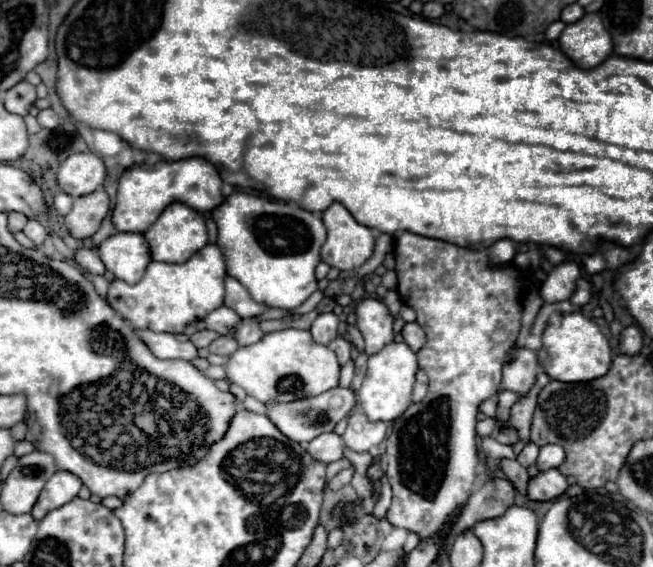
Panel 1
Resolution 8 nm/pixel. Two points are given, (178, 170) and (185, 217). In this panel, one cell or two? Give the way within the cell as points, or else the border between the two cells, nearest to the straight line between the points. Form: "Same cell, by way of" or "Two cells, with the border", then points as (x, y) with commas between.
Two cells, with the border (144, 234), (158, 220), (164, 209), (175, 202), (189, 205), (192, 209), (205, 214)

